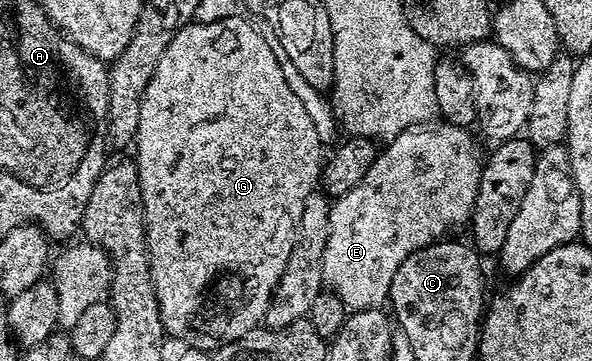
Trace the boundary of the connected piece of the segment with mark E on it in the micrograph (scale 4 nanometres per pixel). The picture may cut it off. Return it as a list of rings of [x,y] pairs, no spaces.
[[[416,123],[411,127],[400,129],[399,132],[387,142],[389,145],[386,146],[385,149],[381,148],[376,156],[368,162],[368,168],[365,169],[364,173],[341,192],[344,194],[342,194],[337,201],[333,200],[331,202],[326,220],[326,232],[322,237],[324,250],[320,253],[320,273],[324,276],[323,284],[331,289],[333,293],[336,293],[345,306],[352,305],[348,307],[351,307],[353,310],[371,306],[373,302],[375,302],[372,300],[374,300],[379,293],[381,296],[382,277],[380,281],[380,272],[384,269],[384,260],[387,259],[388,252],[390,252],[399,241],[404,241],[407,237],[420,236],[424,236],[424,239],[436,239],[441,235],[447,234],[444,232],[447,231],[448,225],[454,224],[455,221],[467,222],[469,220],[472,212],[472,203],[476,198],[476,179],[478,176],[478,157],[476,161],[476,153],[472,150],[472,137],[468,134],[469,130],[467,128],[458,125],[451,125],[449,123],[439,123],[440,125],[428,124],[432,123]]]

